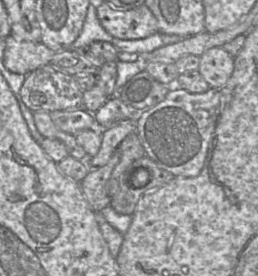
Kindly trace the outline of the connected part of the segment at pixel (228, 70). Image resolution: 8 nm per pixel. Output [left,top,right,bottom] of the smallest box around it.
[198,47,234,89]

